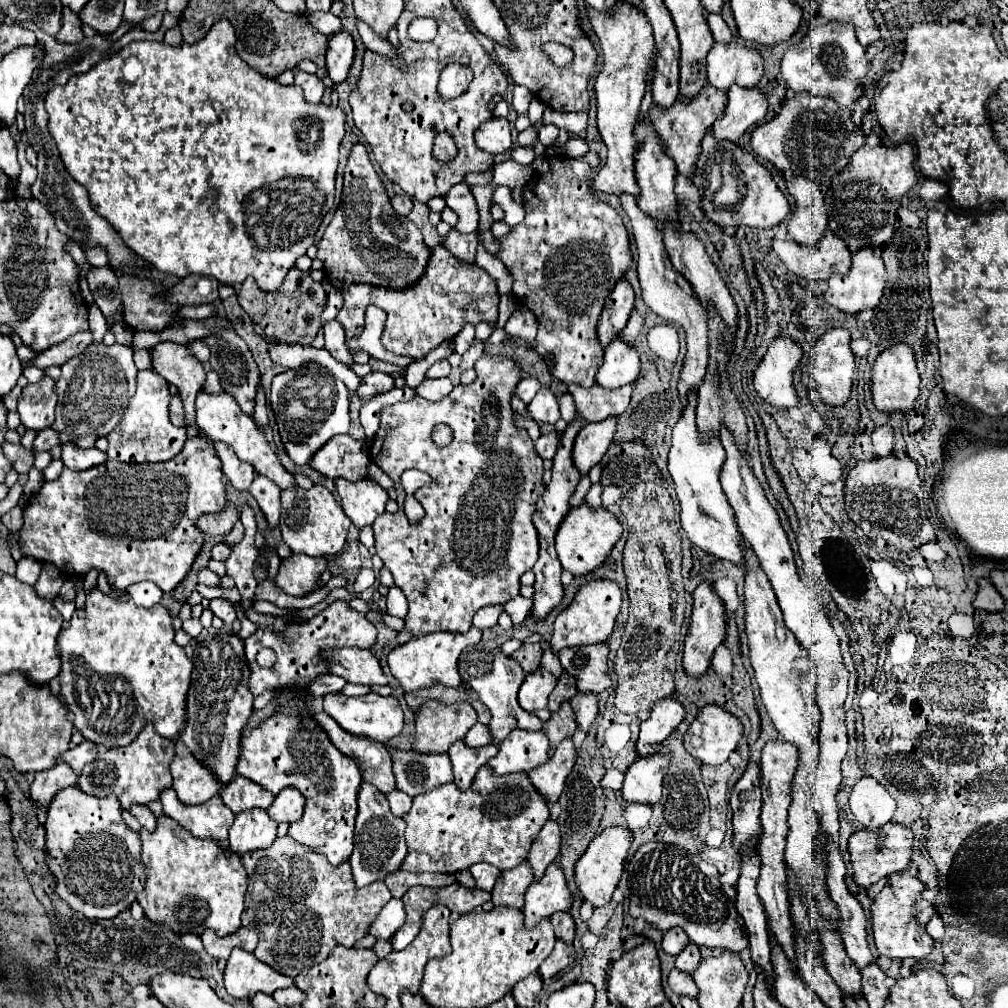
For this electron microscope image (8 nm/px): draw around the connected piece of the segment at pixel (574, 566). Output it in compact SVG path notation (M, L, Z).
M582 501L578 507L568 511L566 519L560 523L560 527L556 531L558 559L560 559L562 567L566 571L570 571L574 577L586 575L588 571L592 571L594 567L604 563L604 559L608 557L608 553L612 551L612 547L616 545L620 535L622 535L622 523L618 521L618 517L614 513L610 513L604 507L592 509L586 501Z

